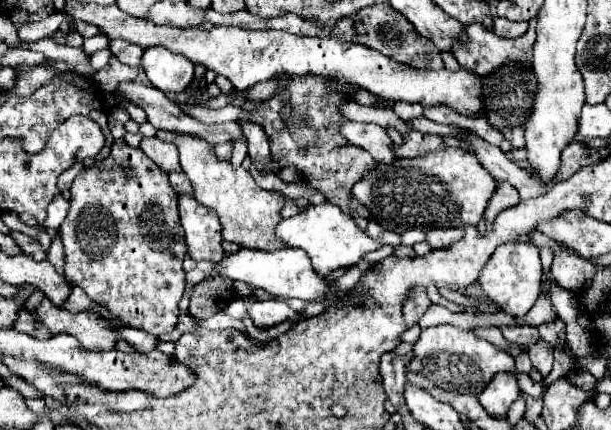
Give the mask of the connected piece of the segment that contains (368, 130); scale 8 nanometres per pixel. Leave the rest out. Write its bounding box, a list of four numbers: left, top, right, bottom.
[329,122,397,162]

